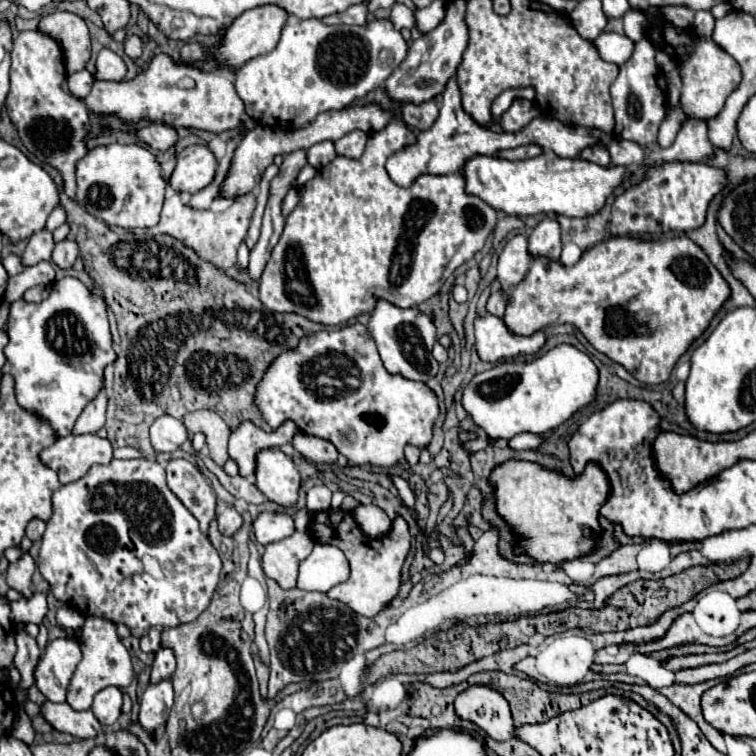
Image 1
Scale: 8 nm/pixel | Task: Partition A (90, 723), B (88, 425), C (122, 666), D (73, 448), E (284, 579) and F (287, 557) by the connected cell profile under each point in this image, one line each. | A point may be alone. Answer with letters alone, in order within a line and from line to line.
A
B
C
D
E F

